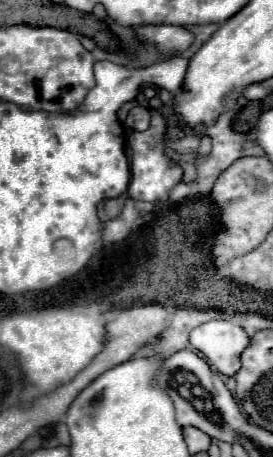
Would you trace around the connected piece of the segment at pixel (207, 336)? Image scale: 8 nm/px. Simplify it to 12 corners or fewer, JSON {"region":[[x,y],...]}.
{"region":[[231,320],[191,332],[191,344],[217,372],[235,376],[249,334]]}

